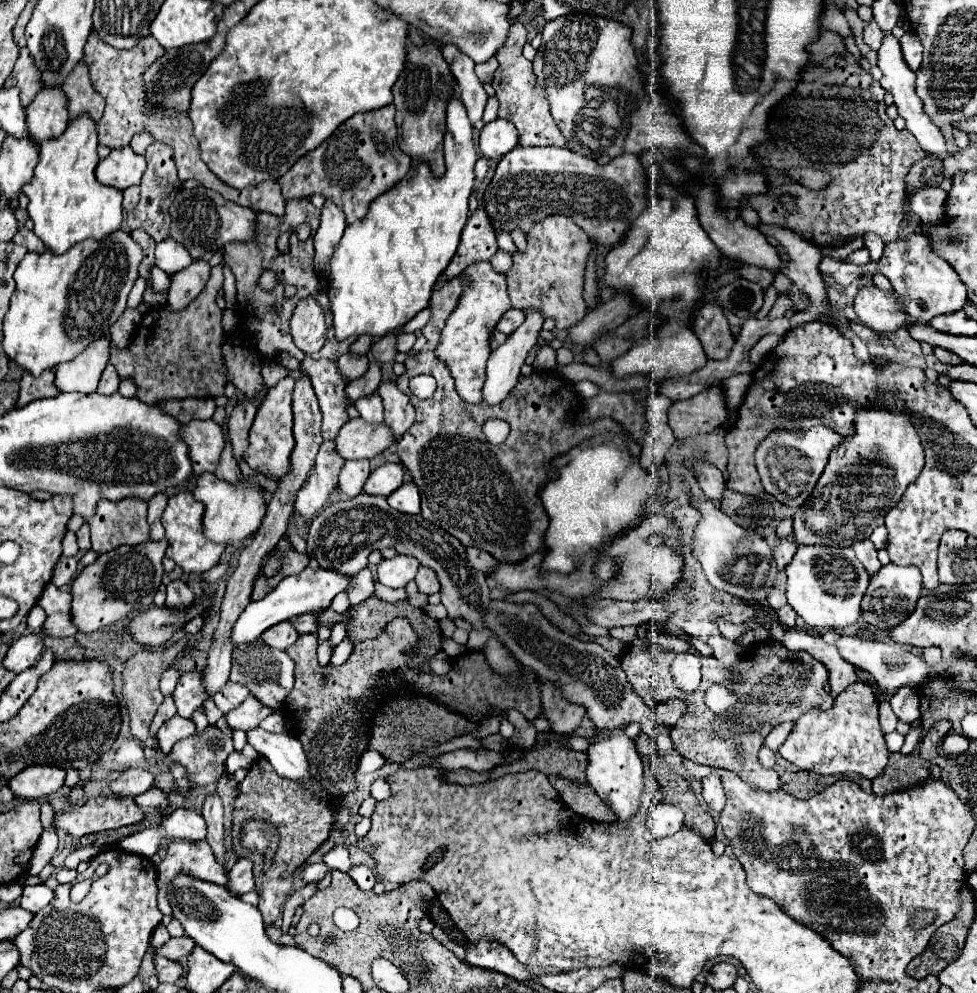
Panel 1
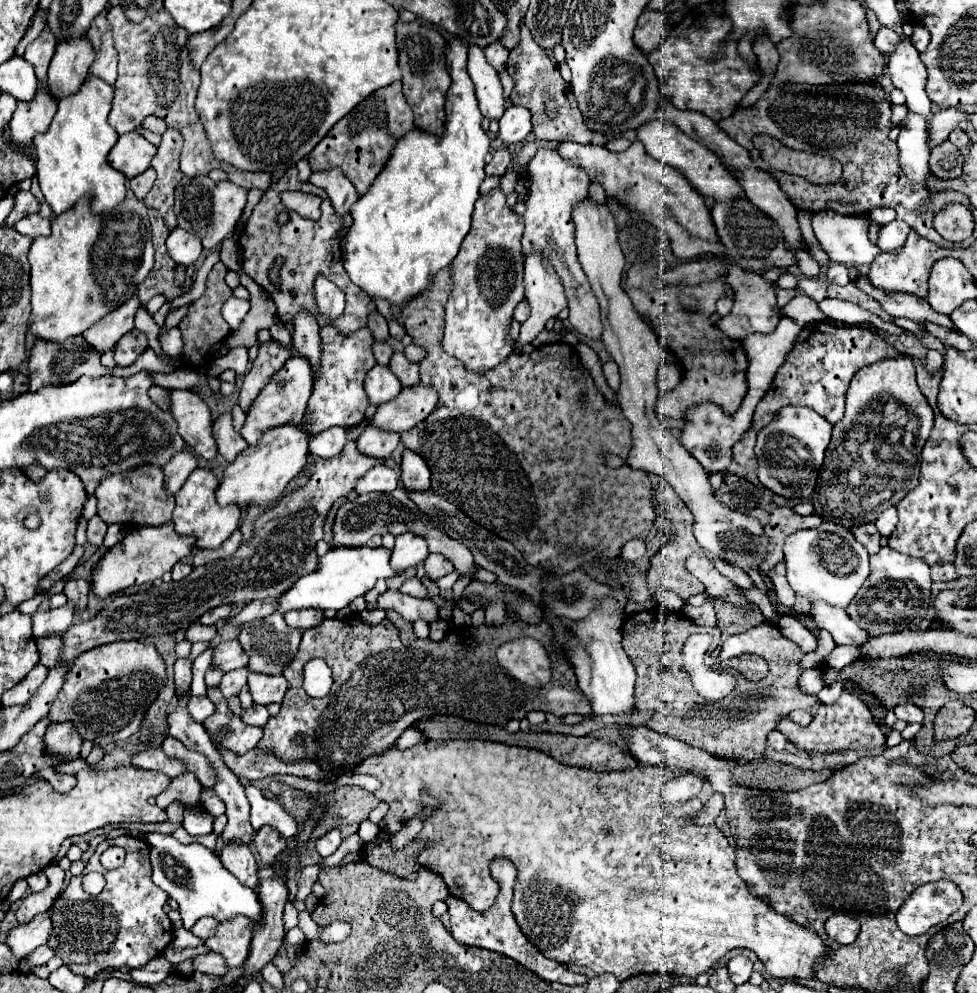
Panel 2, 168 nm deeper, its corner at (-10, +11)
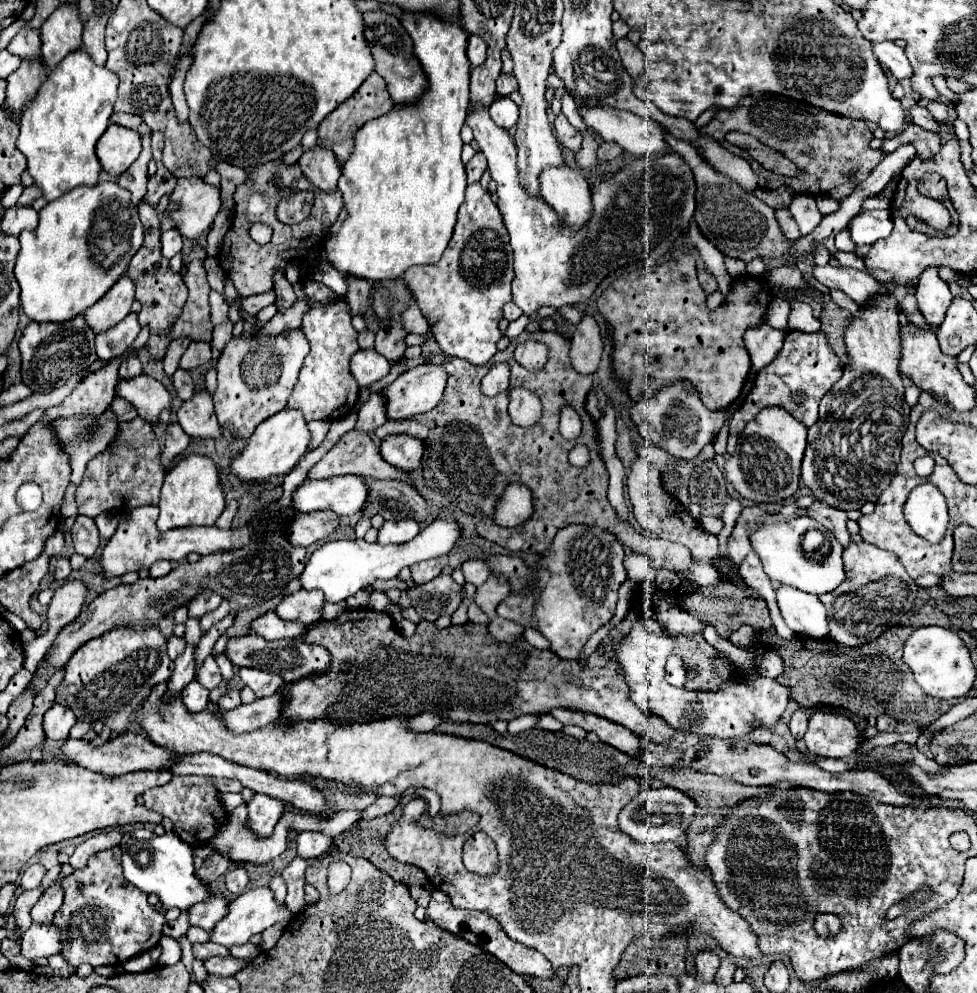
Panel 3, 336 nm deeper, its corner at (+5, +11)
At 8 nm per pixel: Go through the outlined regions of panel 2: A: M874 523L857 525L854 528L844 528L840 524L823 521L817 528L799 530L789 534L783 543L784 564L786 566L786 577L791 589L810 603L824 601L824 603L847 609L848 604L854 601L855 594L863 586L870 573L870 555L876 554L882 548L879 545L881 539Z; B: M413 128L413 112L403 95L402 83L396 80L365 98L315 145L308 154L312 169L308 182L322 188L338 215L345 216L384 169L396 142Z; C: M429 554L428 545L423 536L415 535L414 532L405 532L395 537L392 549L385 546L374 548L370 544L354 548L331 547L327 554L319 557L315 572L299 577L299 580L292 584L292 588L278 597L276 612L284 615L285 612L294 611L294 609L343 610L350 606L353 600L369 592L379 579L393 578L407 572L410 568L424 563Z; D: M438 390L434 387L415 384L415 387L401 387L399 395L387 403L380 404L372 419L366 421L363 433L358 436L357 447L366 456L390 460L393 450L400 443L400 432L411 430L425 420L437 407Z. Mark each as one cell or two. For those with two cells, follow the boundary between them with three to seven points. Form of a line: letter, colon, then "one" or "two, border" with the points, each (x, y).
A: two, border (850, 529), (849, 531), (855, 539), (870, 554)
B: two, border (312, 171), (337, 168), (351, 182), (358, 195)
C: two, border (392, 549), (389, 561), (401, 572)
D: two, border (365, 423), (372, 423), (383, 430), (399, 433)

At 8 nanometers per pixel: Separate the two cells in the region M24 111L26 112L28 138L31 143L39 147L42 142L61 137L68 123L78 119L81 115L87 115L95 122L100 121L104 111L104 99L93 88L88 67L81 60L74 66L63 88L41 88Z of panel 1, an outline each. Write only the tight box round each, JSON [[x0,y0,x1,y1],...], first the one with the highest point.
[[62,60,104,123],[26,88,68,146]]

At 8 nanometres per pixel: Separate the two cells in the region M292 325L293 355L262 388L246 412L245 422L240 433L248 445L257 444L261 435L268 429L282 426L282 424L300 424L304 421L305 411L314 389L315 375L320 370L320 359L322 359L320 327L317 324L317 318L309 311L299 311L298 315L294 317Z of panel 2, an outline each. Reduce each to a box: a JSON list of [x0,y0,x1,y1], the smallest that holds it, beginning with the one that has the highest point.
[[293,311,322,375],[240,353,315,446]]

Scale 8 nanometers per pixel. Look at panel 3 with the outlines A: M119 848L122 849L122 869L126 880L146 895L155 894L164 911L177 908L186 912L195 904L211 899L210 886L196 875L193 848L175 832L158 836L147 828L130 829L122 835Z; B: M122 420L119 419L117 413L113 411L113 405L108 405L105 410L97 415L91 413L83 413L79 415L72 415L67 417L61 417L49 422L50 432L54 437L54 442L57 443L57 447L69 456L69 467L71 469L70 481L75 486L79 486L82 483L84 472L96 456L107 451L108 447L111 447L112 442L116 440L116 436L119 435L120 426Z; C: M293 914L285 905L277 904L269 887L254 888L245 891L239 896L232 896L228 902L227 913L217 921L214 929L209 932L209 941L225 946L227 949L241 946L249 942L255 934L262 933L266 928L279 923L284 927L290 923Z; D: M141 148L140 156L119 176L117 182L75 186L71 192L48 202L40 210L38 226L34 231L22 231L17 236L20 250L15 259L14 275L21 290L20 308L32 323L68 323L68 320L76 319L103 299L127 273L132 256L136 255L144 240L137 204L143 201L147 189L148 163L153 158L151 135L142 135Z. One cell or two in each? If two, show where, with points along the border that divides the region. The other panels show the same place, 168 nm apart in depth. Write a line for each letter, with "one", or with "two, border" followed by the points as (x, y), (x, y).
A: one
B: one
C: one
D: two, border (116, 182), (129, 192), (131, 200), (136, 205)

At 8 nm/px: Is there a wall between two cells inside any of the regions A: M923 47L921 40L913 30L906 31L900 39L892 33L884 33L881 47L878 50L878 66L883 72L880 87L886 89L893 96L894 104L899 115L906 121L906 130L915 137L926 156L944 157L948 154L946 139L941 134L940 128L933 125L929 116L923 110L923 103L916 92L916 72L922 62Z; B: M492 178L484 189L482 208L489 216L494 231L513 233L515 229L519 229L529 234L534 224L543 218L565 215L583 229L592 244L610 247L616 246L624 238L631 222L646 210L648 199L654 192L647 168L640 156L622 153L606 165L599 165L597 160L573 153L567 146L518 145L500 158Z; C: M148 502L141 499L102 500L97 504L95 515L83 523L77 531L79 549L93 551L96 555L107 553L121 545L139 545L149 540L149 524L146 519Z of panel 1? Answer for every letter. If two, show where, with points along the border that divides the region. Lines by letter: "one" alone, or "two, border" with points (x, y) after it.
A: two, border (899, 39), (898, 43), (904, 62), (915, 72)
B: one
C: two, border (87, 522), (91, 542), (90, 550)

